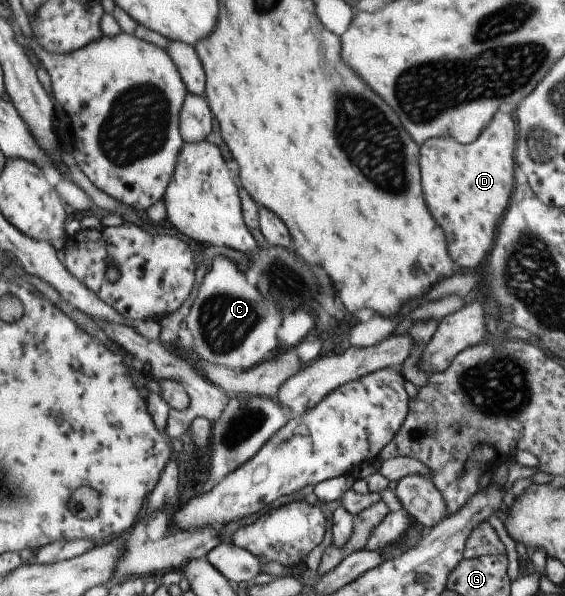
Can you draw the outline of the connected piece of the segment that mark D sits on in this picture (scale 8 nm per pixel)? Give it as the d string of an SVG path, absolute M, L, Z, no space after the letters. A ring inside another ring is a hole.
M498 111L472 145L460 145L450 137L430 139L426 145L420 145L418 165L424 201L446 237L452 261L460 269L480 265L493 245L497 225L515 186L514 137L514 121Z

